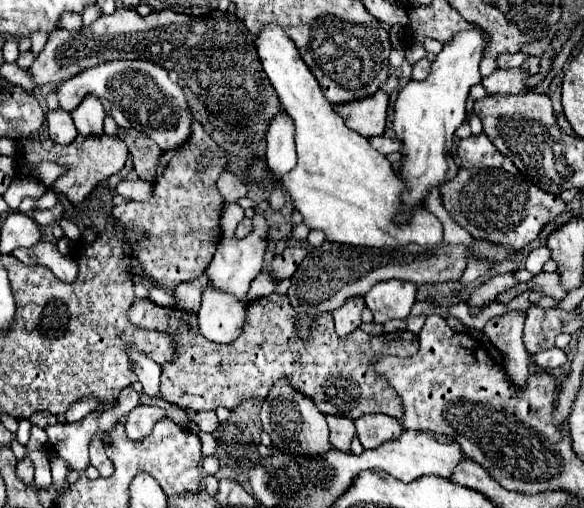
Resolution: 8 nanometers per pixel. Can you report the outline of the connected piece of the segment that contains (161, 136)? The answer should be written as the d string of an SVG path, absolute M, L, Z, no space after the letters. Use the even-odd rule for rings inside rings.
M108 61L100 63L76 77L64 81L56 89L60 107L64 111L76 109L82 97L96 95L98 99L108 99L116 105L124 117L130 121L132 129L148 135L160 149L176 149L190 137L192 113L188 107L188 99L182 87L170 81L168 71L160 69L156 63L150 61Z

